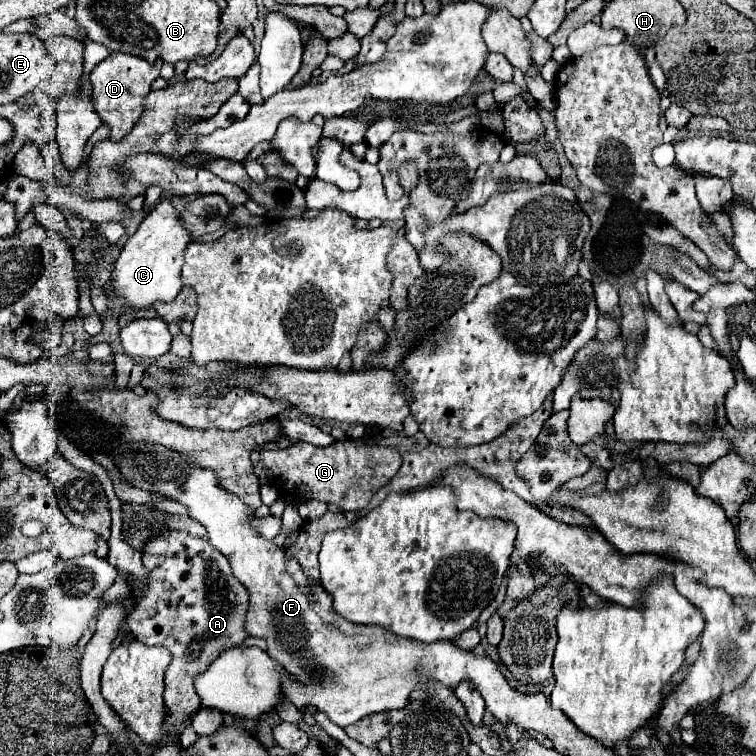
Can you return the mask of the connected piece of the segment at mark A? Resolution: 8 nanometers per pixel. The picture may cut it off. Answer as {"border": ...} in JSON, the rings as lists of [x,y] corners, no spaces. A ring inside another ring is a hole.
{"border":[[[168,531],[162,537],[152,539],[148,547],[144,547],[144,565],[150,571],[148,579],[148,595],[136,601],[134,611],[128,615],[126,623],[130,633],[144,645],[162,645],[172,653],[172,663],[165,673],[164,703],[172,715],[188,717],[200,709],[200,697],[194,691],[194,677],[204,673],[208,665],[226,649],[240,647],[246,633],[246,613],[248,613],[248,591],[244,591],[242,583],[232,575],[228,559],[214,549],[208,541],[192,537],[182,531]]]}

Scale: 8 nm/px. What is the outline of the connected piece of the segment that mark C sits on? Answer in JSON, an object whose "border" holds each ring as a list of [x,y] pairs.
{"border":[[[162,199],[156,207],[144,217],[138,231],[128,237],[122,247],[120,257],[114,263],[114,279],[116,289],[114,307],[120,315],[126,309],[152,309],[154,301],[172,301],[180,289],[180,269],[184,263],[184,249],[192,241],[190,231],[182,225],[180,213],[172,205],[172,199]]]}

